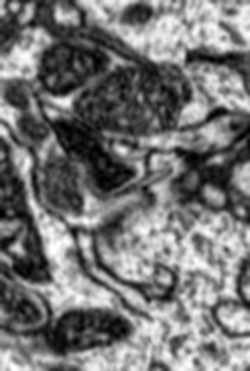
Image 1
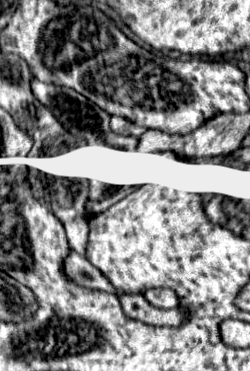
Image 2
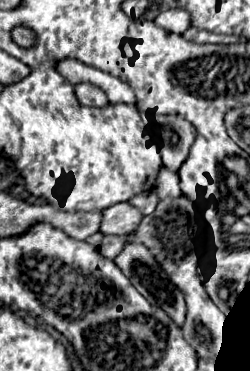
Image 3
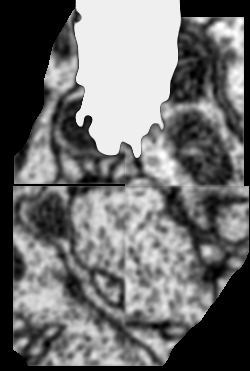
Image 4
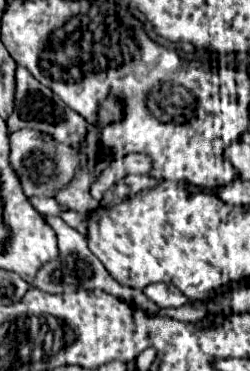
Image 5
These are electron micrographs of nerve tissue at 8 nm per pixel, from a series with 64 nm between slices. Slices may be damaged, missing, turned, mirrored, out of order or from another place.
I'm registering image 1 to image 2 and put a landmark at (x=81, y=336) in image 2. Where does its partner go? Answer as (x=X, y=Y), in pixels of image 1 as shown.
(x=80, y=333)

